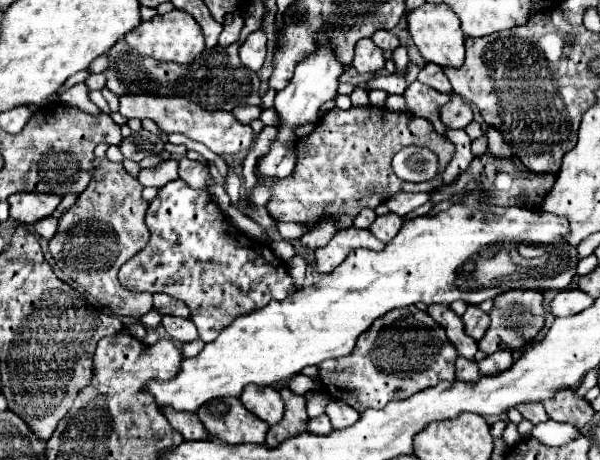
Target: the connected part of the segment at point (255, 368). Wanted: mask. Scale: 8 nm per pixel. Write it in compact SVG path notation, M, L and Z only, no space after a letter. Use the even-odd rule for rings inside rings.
M473 191L457 193L451 199L433 205L429 215L405 221L383 251L351 251L347 259L319 283L297 289L289 295L289 299L273 301L261 311L237 317L215 341L207 343L199 355L183 359L181 369L173 379L151 379L145 383L143 391L153 395L159 409L173 407L175 411L197 411L203 403L215 397L239 397L251 383L277 387L301 373L307 365L319 365L327 359L349 355L357 337L377 317L397 307L415 305L419 301L425 305L449 305L457 299L477 305L509 289L567 289L577 274L577 251L566 246L563 239L565 231L569 231L565 217L523 207L489 205L479 201ZM499 241L523 242L535 247L543 245L547 253L539 259L541 275L555 273L557 259L551 255L551 247L559 247L563 251L561 257L567 259L567 265L563 265L561 272L554 276L527 277L514 273L493 279L493 288L464 289L467 288L465 274L457 273L461 265L479 249Z

